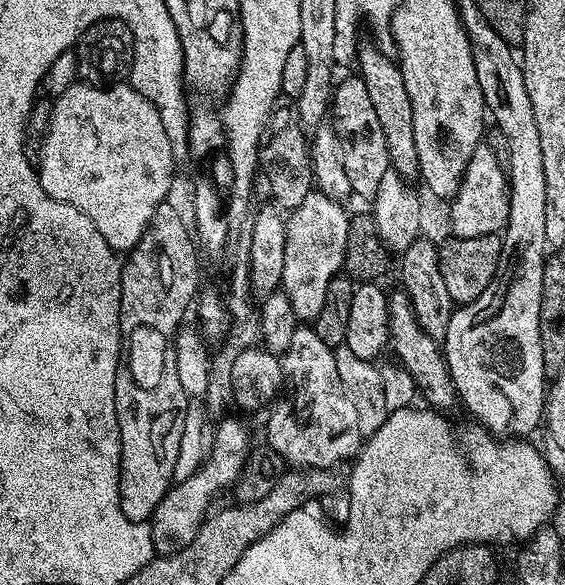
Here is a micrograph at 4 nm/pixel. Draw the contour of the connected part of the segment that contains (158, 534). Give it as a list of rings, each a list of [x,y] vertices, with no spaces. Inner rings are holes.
[[[226,419],[222,420],[224,421],[223,435],[216,437],[215,444],[213,442],[210,444],[209,454],[197,471],[191,477],[171,486],[165,493],[165,497],[161,497],[155,512],[151,514],[149,522],[156,556],[172,555],[185,549],[185,545],[189,545],[189,541],[197,537],[203,520],[212,510],[211,502],[214,501],[215,494],[225,490],[226,487],[227,490],[234,488],[237,477],[247,460],[247,454],[251,452],[253,440],[241,420]]]

